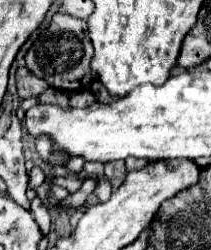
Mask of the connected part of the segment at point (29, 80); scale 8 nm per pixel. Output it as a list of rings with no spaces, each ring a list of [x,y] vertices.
[[[17,68],[17,94],[19,98],[31,98],[31,96],[39,96],[41,92],[45,92],[49,86],[45,84],[45,80],[37,78],[35,74],[29,72],[29,68]]]

